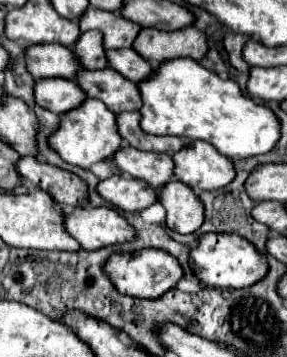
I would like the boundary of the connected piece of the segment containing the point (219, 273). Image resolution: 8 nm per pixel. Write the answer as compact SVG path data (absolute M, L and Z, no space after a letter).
M204 233L198 239L198 245L194 249L190 249L190 259L196 267L196 277L200 279L200 283L204 283L206 287L226 287L226 289L240 289L240 287L248 287L256 281L260 281L266 271L266 259L264 255L260 255L254 245L250 245L244 237L234 235L234 233Z

